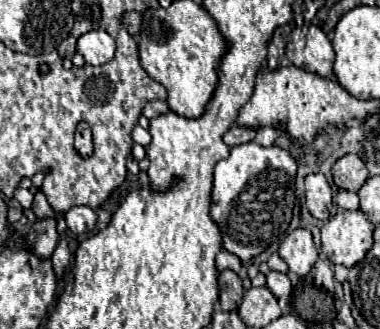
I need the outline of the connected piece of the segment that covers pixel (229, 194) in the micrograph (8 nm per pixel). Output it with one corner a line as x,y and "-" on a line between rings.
255,142
233,146
229,158
217,162
209,216
221,230
223,248
243,264
287,232
295,202
295,172
297,164
287,150
277,146
263,148

